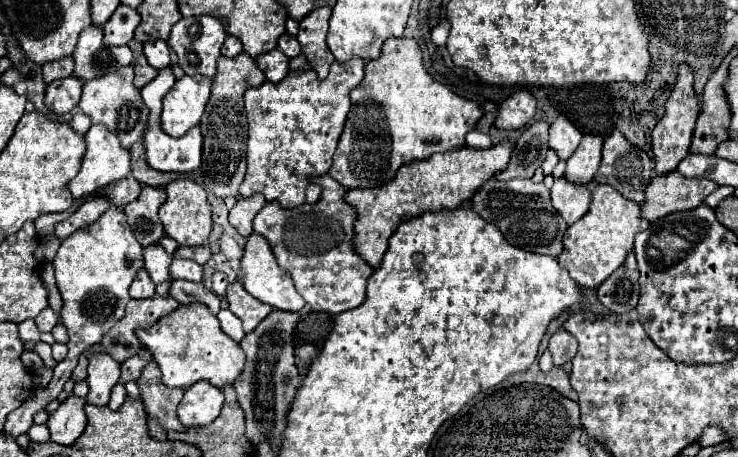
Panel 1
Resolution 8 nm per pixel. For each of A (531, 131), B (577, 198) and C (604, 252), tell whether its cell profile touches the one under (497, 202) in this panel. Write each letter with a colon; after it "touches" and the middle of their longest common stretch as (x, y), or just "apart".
A: touches (511, 178)
B: touches (557, 210)
C: touches (562, 242)

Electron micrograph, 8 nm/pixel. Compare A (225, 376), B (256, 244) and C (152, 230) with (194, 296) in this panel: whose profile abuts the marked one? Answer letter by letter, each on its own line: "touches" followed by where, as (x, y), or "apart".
A: touches (203, 304)
B: apart
C: apart

